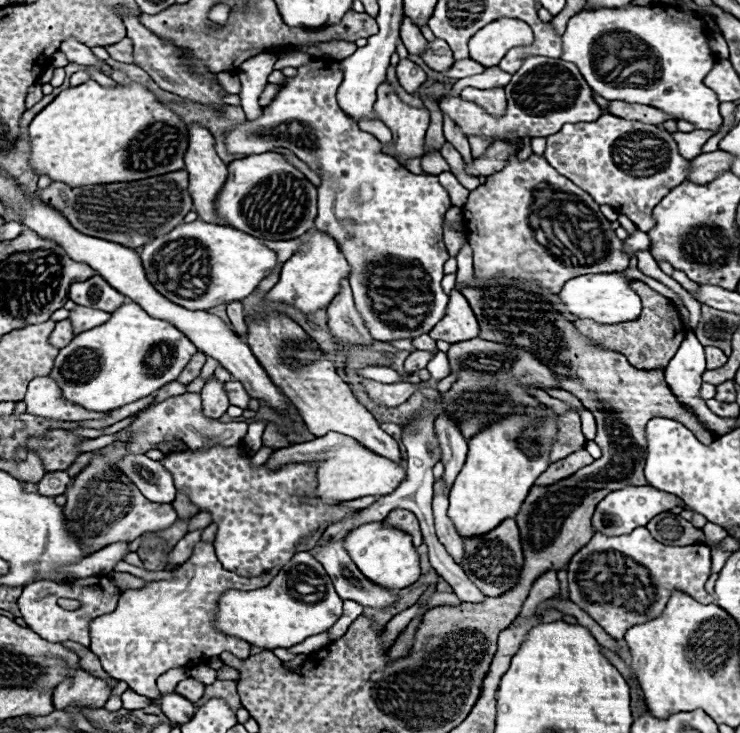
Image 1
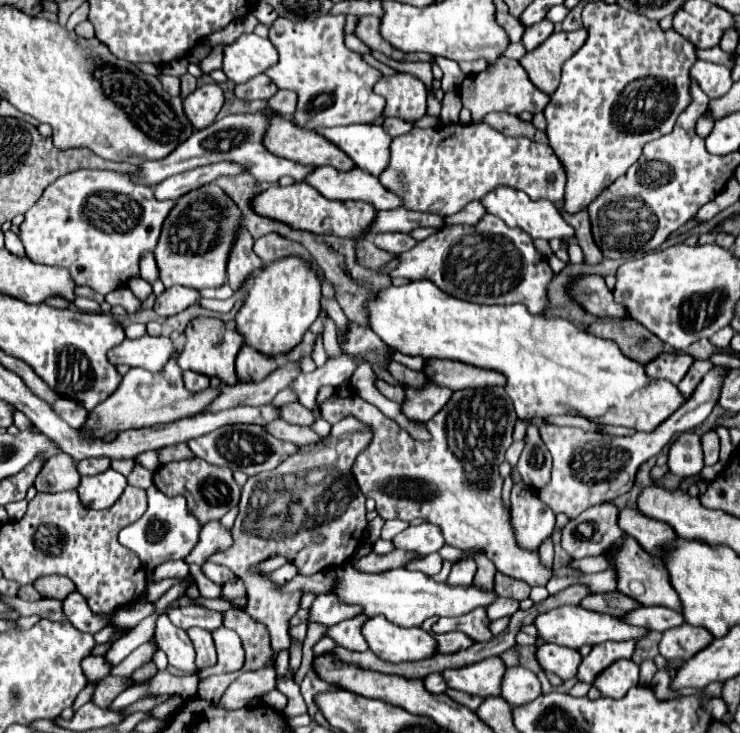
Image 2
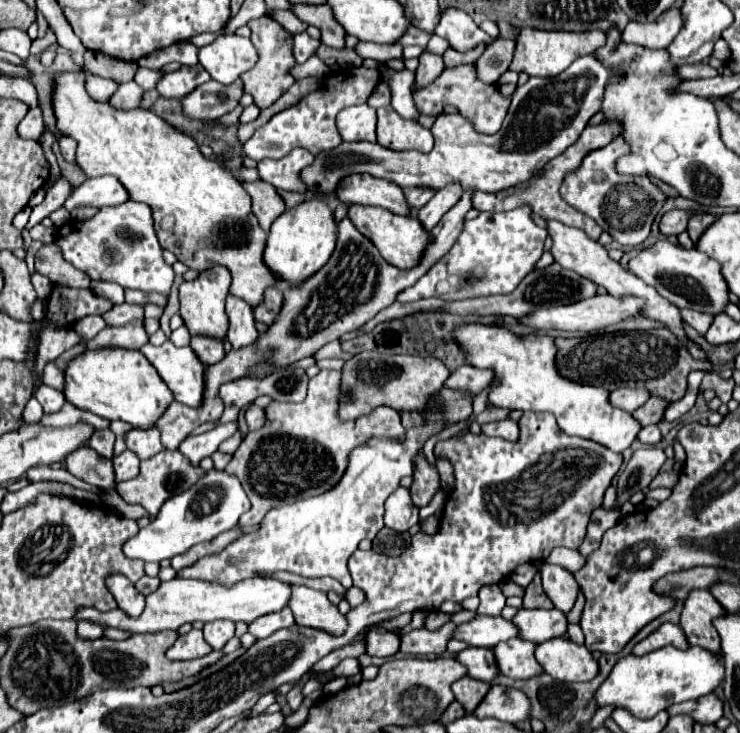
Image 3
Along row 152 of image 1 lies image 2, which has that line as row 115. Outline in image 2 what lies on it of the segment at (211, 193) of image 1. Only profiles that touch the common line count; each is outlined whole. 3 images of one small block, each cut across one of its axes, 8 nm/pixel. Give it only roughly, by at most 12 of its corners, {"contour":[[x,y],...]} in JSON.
{"contour":[[206,84],[184,98],[184,114],[196,130],[216,120],[224,96]]}

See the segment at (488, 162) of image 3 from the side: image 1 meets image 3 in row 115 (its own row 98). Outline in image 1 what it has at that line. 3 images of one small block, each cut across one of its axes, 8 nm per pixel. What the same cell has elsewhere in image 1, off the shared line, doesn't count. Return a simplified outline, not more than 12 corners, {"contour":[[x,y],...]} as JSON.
{"contour":[[526,56],[488,116],[446,92],[466,136],[548,136],[604,114],[574,64]]}

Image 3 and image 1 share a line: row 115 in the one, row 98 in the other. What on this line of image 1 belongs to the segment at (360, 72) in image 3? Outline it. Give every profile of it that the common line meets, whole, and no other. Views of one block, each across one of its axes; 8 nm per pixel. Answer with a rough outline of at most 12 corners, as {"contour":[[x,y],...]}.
{"contour":[[312,60],[232,154],[292,150],[374,340],[444,316],[448,192],[396,168]]}

